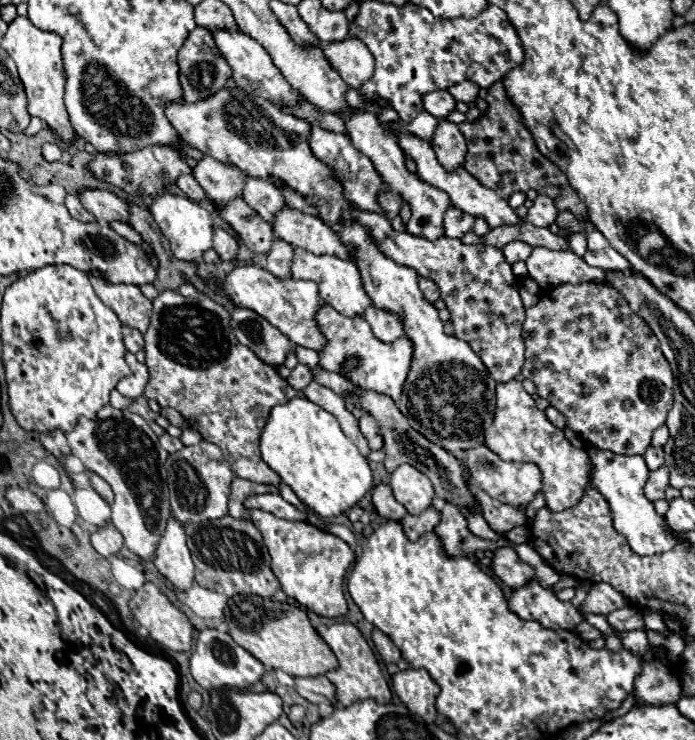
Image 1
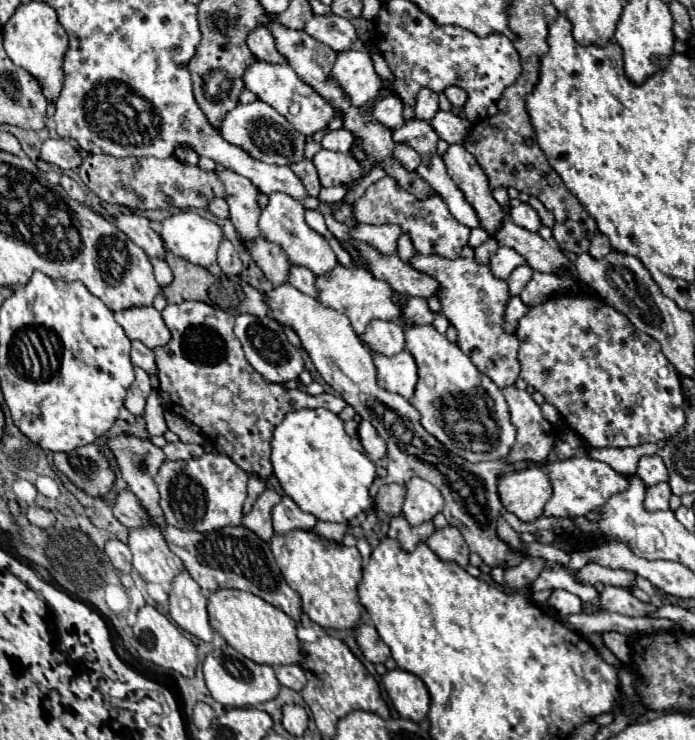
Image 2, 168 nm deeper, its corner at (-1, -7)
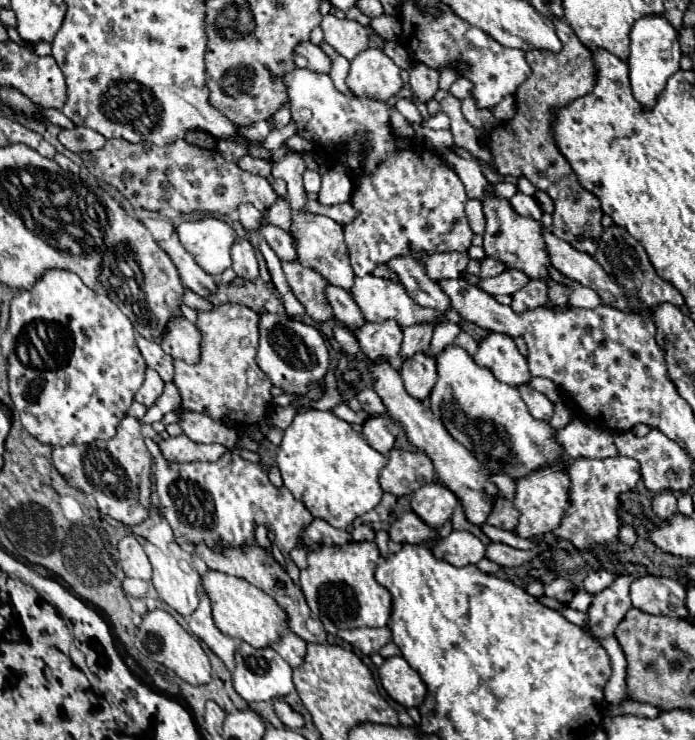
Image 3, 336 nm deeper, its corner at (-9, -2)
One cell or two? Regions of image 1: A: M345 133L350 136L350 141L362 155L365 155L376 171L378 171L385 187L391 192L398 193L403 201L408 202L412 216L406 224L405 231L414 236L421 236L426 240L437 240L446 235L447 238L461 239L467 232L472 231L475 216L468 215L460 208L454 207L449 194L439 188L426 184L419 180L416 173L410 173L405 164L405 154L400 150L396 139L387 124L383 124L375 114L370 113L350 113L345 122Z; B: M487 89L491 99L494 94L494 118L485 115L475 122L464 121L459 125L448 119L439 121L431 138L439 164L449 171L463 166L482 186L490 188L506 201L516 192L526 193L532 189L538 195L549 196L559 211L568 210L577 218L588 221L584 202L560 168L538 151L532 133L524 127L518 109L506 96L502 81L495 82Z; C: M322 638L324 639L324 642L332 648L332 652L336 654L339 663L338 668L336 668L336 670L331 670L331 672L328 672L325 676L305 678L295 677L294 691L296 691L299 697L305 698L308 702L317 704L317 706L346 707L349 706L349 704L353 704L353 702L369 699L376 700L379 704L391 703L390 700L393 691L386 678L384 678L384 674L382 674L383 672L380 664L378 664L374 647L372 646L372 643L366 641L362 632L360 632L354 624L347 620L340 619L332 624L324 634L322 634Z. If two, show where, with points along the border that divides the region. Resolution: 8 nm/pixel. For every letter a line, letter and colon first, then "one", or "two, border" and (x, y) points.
A: two, border (453, 205), (443, 216), (444, 234)
B: two, border (459, 125), (459, 131), (464, 138), (466, 146), (463, 165)
C: two, border (325, 675), (335, 688), (335, 706)

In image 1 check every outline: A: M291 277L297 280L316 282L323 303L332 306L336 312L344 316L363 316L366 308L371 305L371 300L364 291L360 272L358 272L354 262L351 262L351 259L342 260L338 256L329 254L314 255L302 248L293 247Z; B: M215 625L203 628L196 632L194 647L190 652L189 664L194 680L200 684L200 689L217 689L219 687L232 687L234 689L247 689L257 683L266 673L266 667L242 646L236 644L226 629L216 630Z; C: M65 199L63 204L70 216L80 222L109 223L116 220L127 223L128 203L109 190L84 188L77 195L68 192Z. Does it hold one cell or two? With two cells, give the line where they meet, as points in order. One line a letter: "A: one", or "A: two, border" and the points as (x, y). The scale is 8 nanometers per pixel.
A: one
B: one
C: two, border (77, 194), (81, 205), (96, 220)

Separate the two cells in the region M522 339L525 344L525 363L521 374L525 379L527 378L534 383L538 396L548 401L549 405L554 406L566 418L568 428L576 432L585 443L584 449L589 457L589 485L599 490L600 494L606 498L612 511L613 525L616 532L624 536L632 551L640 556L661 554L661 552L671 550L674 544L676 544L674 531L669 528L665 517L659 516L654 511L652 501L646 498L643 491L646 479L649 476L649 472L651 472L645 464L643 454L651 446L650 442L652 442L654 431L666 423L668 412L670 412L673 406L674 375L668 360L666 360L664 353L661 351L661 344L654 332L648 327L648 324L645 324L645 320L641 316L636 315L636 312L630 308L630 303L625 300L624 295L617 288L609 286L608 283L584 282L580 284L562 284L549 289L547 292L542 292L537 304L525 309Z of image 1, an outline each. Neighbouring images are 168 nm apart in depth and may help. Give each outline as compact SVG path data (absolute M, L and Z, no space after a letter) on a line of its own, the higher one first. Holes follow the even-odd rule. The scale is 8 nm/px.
M584 282L580 284L562 284L553 287L547 292L542 292L537 304L525 309L525 320L522 327L522 339L525 344L525 363L522 368L522 376L534 383L536 392L540 398L554 406L564 418L570 430L576 432L585 445L596 446L604 450L610 450L614 454L624 456L643 456L652 442L654 431L666 423L668 412L673 406L674 375L670 364L661 351L661 344L654 332L645 324L645 320L630 308L630 303L625 300L624 295L617 288L609 286L608 283L597 284L595 282Z
M585 445L589 457L589 485L600 491L606 498L612 511L613 525L616 532L624 536L633 552L640 556L661 554L676 544L674 531L669 528L665 517L654 511L651 500L646 498L643 488L649 476L643 456L624 456L610 450Z

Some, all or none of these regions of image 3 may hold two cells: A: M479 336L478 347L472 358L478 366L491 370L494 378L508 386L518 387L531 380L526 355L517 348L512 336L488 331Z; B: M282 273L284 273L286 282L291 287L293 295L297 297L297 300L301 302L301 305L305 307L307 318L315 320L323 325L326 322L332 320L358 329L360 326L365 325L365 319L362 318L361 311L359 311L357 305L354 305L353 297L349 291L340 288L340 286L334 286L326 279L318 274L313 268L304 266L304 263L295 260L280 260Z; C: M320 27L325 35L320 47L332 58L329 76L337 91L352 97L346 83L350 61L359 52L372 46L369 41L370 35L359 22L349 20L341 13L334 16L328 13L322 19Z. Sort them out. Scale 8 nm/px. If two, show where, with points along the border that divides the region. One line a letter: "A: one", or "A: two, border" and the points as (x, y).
A: one
B: two, border (326, 280), (322, 287), (322, 292), (334, 319)
C: two, border (323, 41), (336, 51), (349, 61)

